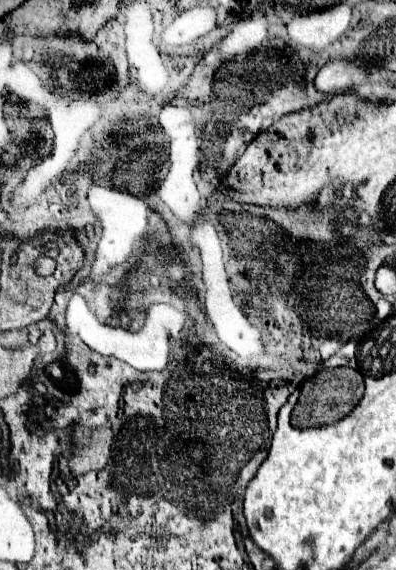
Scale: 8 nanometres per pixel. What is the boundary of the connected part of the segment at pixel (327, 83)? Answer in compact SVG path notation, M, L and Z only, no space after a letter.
M331 61L319 69L315 77L315 89L331 97L355 89L361 85L361 81L365 81L365 75L367 71L363 67L351 65L349 61Z

